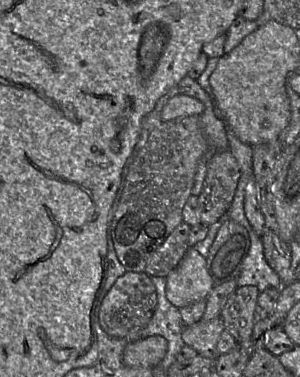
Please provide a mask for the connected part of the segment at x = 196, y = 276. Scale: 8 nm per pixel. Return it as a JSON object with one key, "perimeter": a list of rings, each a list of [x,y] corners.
{"perimeter":[[[189,248],[179,265],[166,277],[166,297],[180,309],[207,299],[214,286],[206,258]]]}

